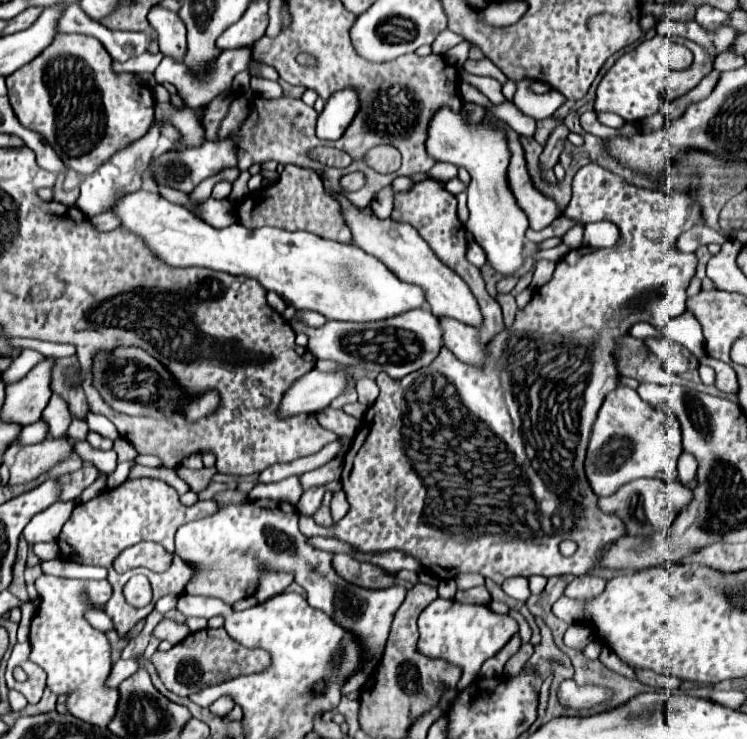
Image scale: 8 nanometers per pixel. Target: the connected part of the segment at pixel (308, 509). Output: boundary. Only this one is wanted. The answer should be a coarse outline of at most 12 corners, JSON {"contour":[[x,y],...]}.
{"contour":[[336,485],[310,487],[302,493],[296,509],[314,515],[322,497]]}

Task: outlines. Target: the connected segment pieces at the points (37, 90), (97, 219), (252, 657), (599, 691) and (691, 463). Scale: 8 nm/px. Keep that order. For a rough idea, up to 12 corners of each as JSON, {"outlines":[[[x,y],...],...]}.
{"outlines":[[[96,37],[6,77],[18,121],[90,175],[154,123]],[[111,212],[89,218],[99,231],[111,231],[120,220]],[[224,627],[190,633],[152,665],[168,691],[188,697],[264,671],[270,655]],[[574,679],[560,685],[558,697],[570,707],[610,699],[612,691],[598,685],[580,687]],[[684,451],[678,460],[678,476],[686,485],[696,475],[694,455]]]}

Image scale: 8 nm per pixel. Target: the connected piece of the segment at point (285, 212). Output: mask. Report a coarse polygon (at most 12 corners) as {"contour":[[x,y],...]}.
{"contour":[[286,165],[278,183],[236,207],[244,227],[306,229],[352,241],[312,169]]}

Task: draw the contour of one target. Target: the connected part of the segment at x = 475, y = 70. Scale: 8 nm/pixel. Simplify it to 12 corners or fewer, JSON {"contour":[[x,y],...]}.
{"contour":[[488,59],[464,63],[464,69],[475,75],[494,77],[506,83],[506,75]]}

